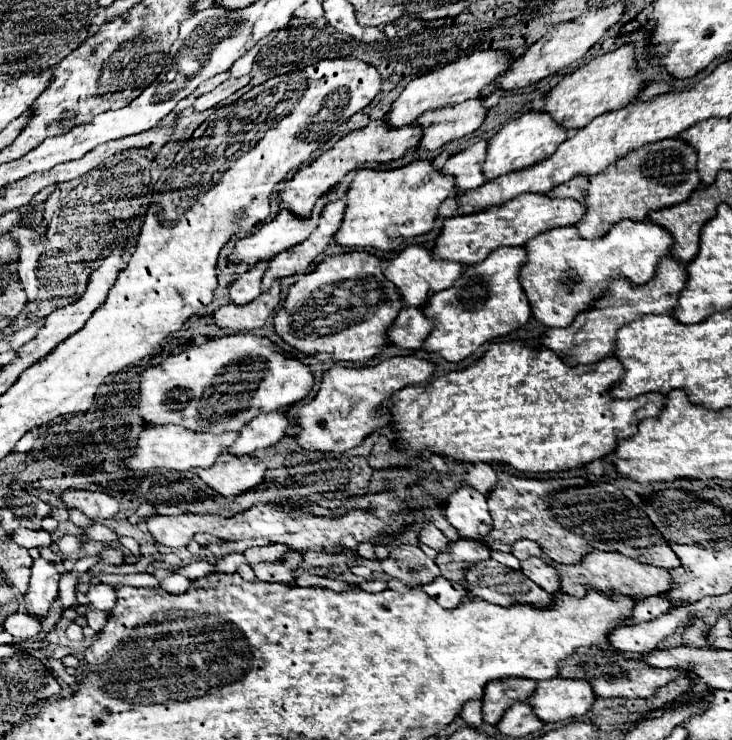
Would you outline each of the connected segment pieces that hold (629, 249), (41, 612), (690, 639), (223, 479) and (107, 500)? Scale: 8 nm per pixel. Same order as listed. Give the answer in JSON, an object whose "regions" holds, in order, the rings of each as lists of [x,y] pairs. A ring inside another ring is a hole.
{"regions":[[[[622,220],[622,222],[614,224],[606,236],[596,238],[596,240],[580,238],[576,226],[554,228],[554,230],[548,230],[546,234],[538,234],[538,238],[532,238],[530,242],[526,242],[526,246],[524,246],[526,262],[520,266],[518,278],[520,278],[522,290],[526,292],[526,298],[530,302],[532,316],[544,326],[566,328],[590,302],[594,302],[600,296],[598,286],[602,286],[602,290],[604,290],[604,286],[608,282],[618,280],[618,278],[628,280],[632,286],[642,286],[642,284],[650,282],[650,278],[654,278],[660,258],[668,254],[670,246],[672,246],[670,234],[664,228],[652,224],[650,220],[644,220],[644,222]]],[[[38,558],[32,564],[32,578],[30,578],[30,590],[24,598],[26,612],[38,620],[46,618],[52,602],[58,598],[58,578],[56,566],[46,562],[44,558]]],[[[694,620],[694,624],[688,626],[686,632],[684,632],[684,644],[692,646],[692,648],[710,648],[706,636],[708,636],[706,622],[704,620]]],[[[220,454],[212,468],[198,468],[196,474],[216,494],[226,500],[234,500],[238,494],[256,488],[264,480],[266,466],[256,456],[232,456]]],[[[66,490],[62,494],[66,508],[80,510],[90,520],[114,518],[118,512],[118,500],[102,492],[84,492],[84,490]]]]}

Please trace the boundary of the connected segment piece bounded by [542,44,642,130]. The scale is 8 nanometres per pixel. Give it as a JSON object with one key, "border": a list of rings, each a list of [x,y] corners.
{"border":[[[626,44],[600,58],[594,58],[592,62],[574,70],[572,74],[566,74],[548,92],[542,110],[554,116],[554,122],[558,122],[562,128],[578,130],[590,124],[600,114],[628,106],[640,94],[640,84],[642,84],[642,72],[636,70],[634,46]]]}

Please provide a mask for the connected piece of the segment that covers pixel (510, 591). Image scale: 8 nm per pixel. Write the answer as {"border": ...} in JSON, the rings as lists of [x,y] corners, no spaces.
{"border":[[[482,562],[476,564],[474,568],[468,570],[466,574],[466,588],[476,596],[482,598],[486,602],[492,604],[500,604],[500,606],[514,606],[514,604],[528,604],[528,606],[536,606],[536,608],[546,608],[554,602],[552,594],[546,594],[546,590],[542,590],[540,586],[536,586],[530,578],[526,578],[522,572],[518,570],[510,570],[506,566],[502,566],[500,562]]]}

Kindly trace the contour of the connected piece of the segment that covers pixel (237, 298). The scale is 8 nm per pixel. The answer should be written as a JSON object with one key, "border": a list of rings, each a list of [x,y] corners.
{"border":[[[258,262],[258,264],[254,264],[254,268],[240,274],[238,280],[230,286],[230,292],[228,292],[230,302],[244,306],[244,304],[252,302],[254,298],[258,298],[260,296],[260,280],[264,276],[266,266],[268,266],[268,262]]]}

